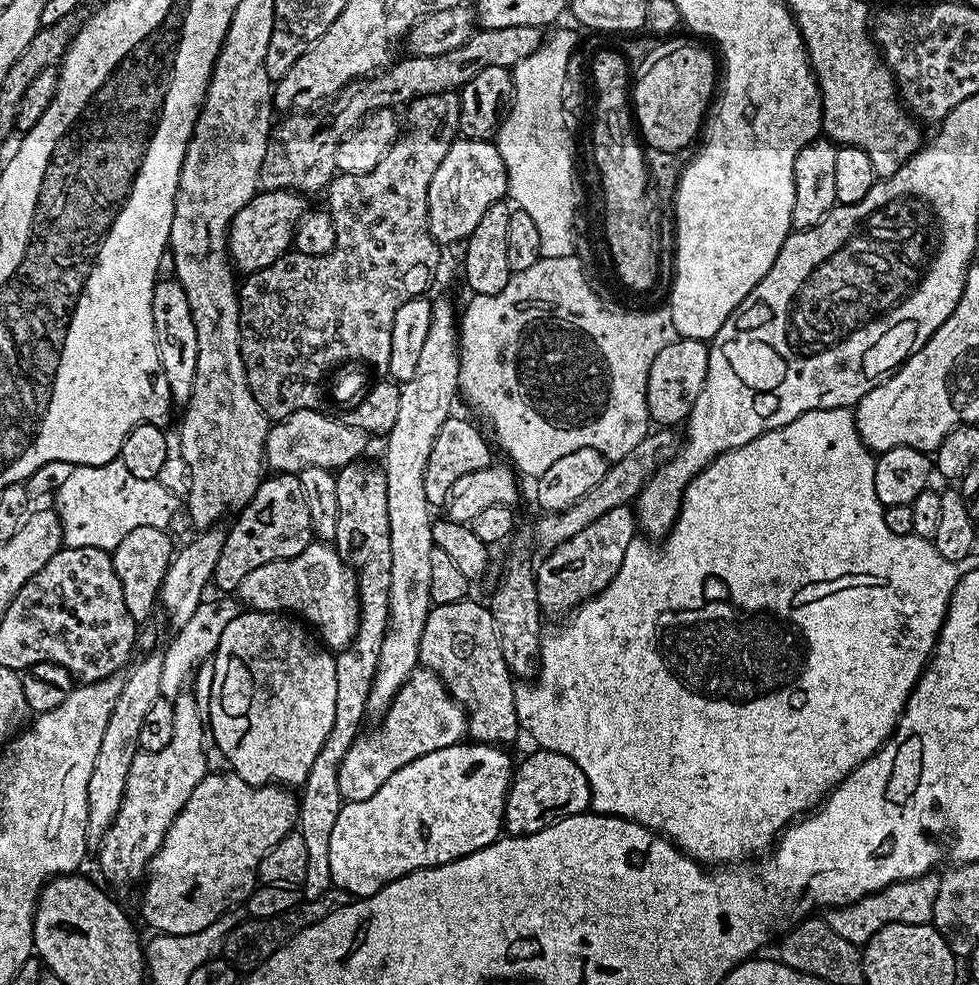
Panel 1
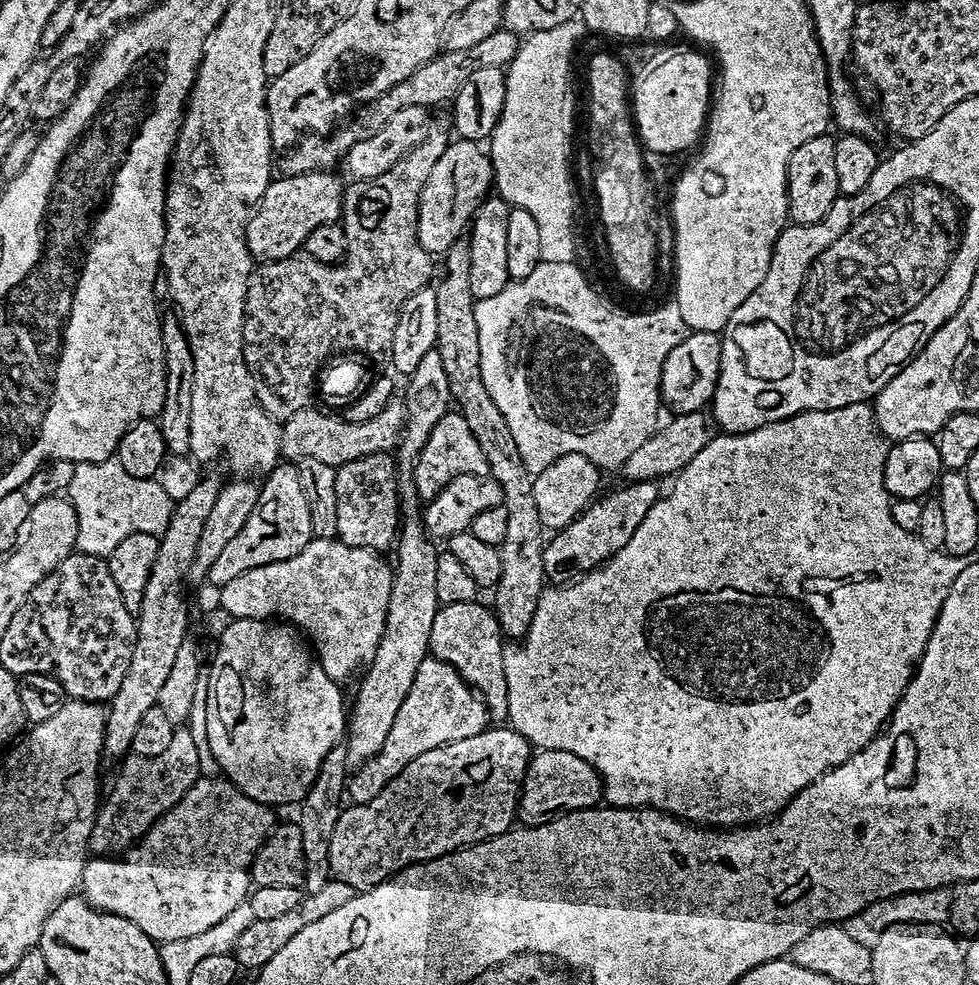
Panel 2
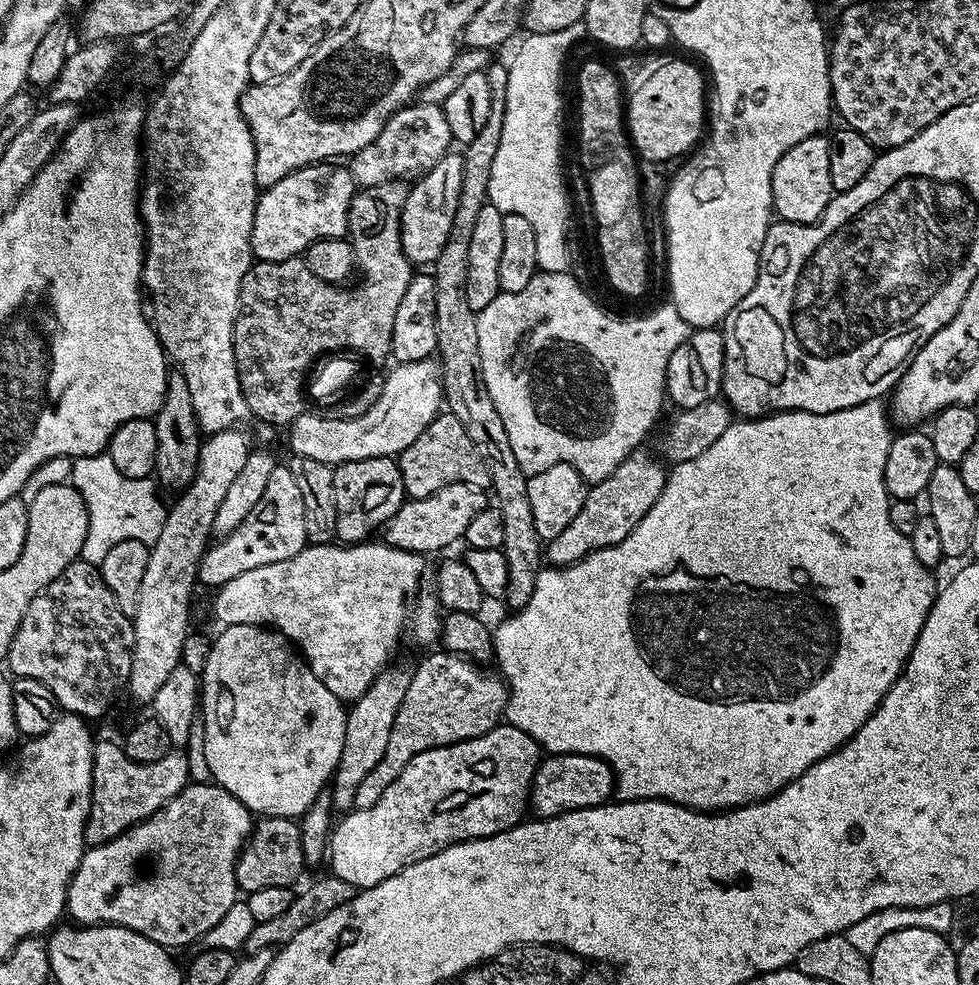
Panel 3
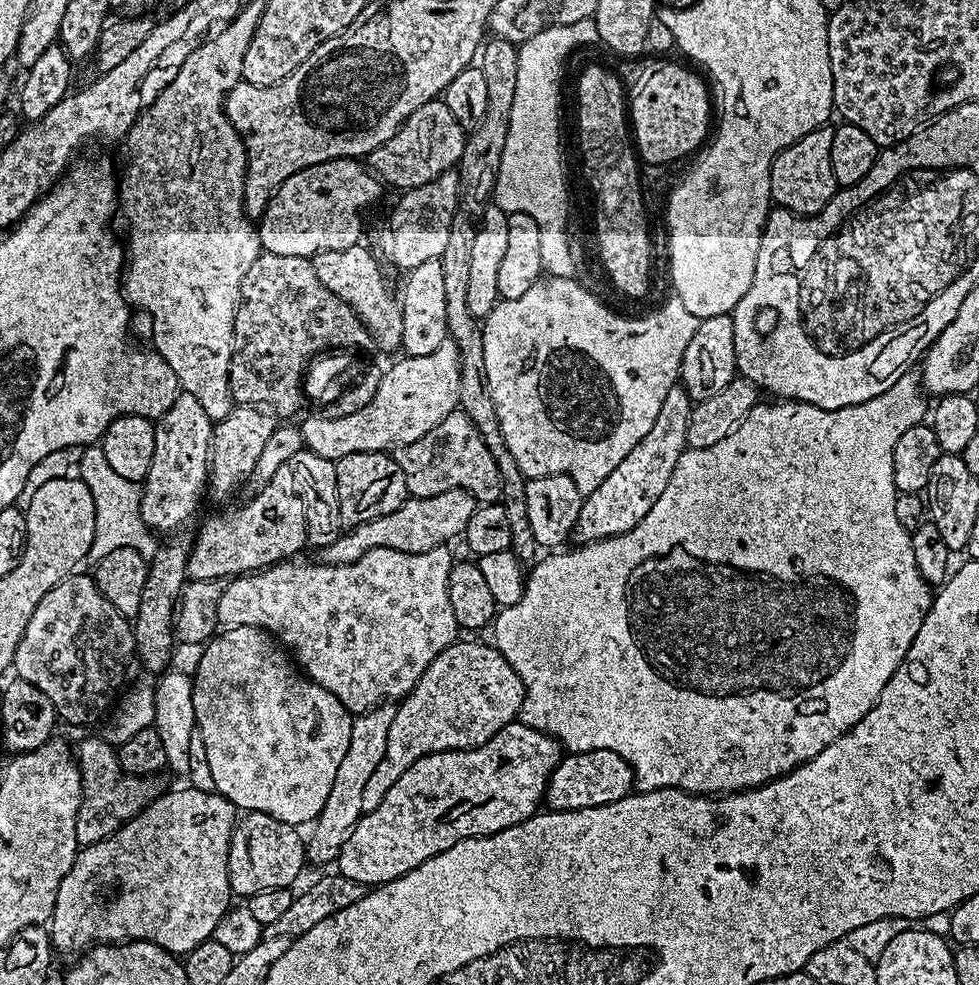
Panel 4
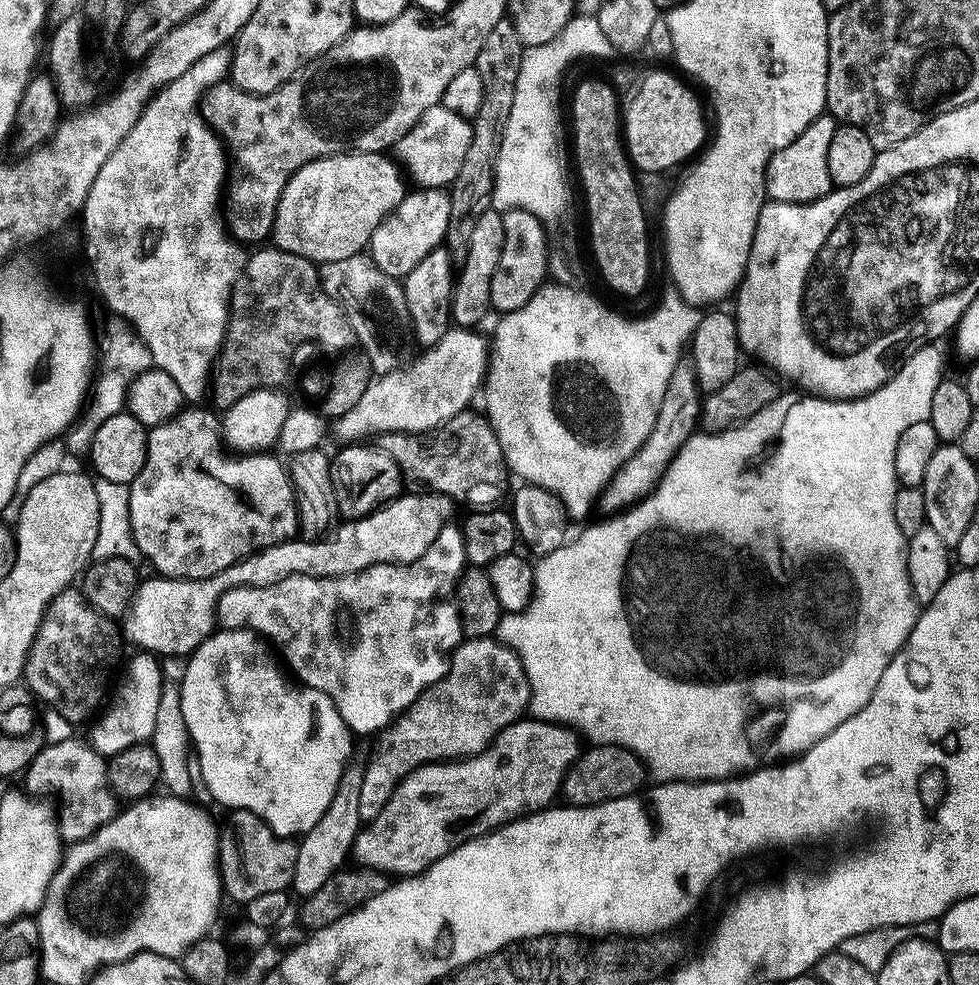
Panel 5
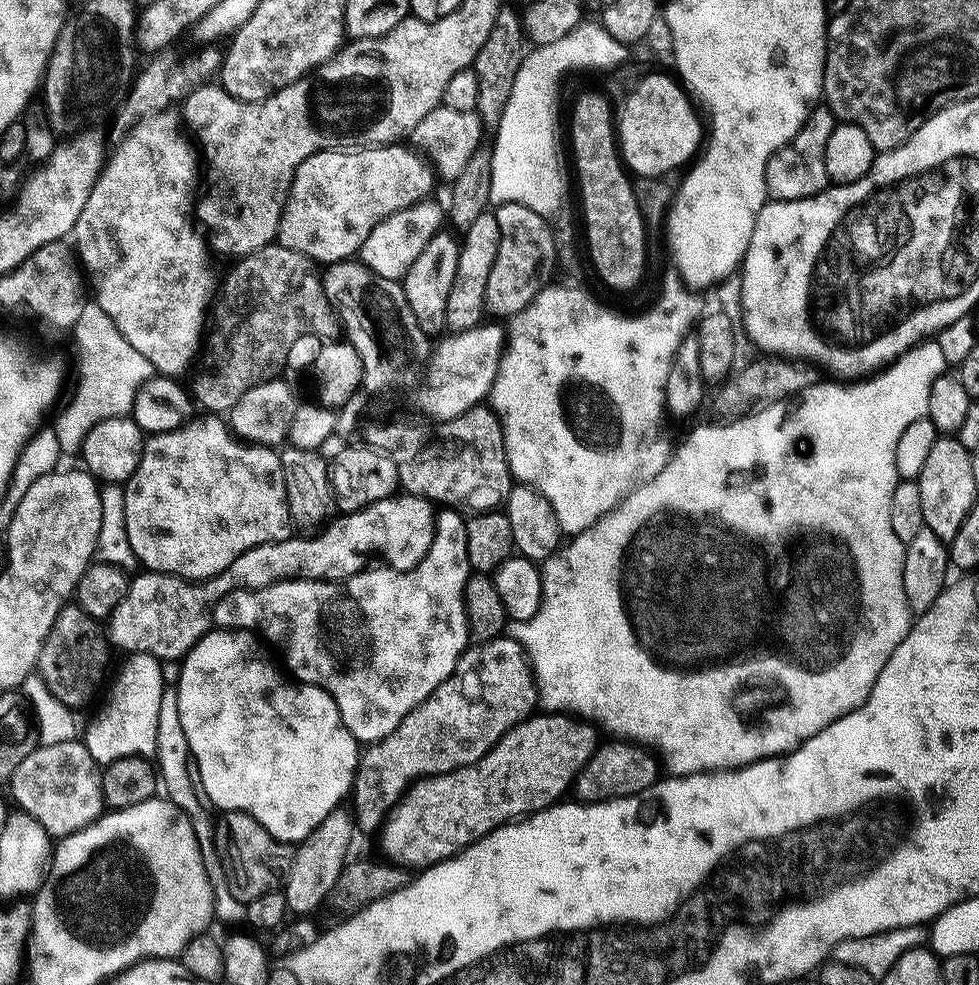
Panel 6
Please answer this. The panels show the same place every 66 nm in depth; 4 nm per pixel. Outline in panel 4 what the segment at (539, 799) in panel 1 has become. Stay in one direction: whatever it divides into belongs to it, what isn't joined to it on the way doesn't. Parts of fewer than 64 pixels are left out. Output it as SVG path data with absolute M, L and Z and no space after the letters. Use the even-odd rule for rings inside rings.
M590 750L565 755L550 774L543 803L553 812L573 812L618 802L633 791L632 767L614 750Z

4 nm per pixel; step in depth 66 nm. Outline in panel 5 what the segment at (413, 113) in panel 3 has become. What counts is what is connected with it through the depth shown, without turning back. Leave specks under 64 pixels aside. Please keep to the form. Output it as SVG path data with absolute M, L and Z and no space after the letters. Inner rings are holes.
M441 102L430 106L430 110L426 110L426 114L418 118L418 122L414 122L412 129L402 134L402 138L398 138L394 146L394 156L410 180L412 175L413 185L447 189L454 178L458 178L458 169L466 159L471 137L472 120L454 114L454 110Z

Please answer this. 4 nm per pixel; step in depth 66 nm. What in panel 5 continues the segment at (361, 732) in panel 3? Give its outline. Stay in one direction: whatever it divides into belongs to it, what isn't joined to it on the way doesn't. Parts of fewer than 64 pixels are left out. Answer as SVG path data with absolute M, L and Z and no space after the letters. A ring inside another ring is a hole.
M349 763L338 782L338 790L334 790L334 798L330 798L330 806L326 806L326 814L314 822L314 826L305 832L298 844L298 866L294 866L294 878L291 891L297 892L300 898L314 894L322 885L345 867L344 859L349 859L352 843L360 833L362 821L358 814L358 798L362 791L364 764Z

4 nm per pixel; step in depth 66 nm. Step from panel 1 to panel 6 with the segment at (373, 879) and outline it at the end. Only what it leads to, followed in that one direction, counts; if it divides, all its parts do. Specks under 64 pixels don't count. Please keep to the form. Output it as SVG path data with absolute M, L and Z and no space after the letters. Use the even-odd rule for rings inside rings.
M533 714L498 741L478 762L453 772L438 772L416 781L389 812L379 829L383 859L405 870L423 870L449 860L469 844L480 840L503 824L551 808L564 791L573 787L576 775L598 747L598 732L579 718L567 714Z

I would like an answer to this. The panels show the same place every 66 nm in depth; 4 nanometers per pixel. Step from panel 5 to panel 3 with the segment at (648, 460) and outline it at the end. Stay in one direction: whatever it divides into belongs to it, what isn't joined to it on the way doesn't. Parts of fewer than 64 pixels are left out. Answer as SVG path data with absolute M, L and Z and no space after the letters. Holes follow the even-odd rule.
M645 450L630 453L625 460L606 478L589 487L582 502L582 510L574 517L574 522L558 534L558 538L547 541L546 560L552 566L567 566L584 560L591 552L614 546L646 518L650 506L658 502L664 489L666 468L659 459L655 460ZM660 464L661 465L660 465ZM664 467L664 468L663 468Z

